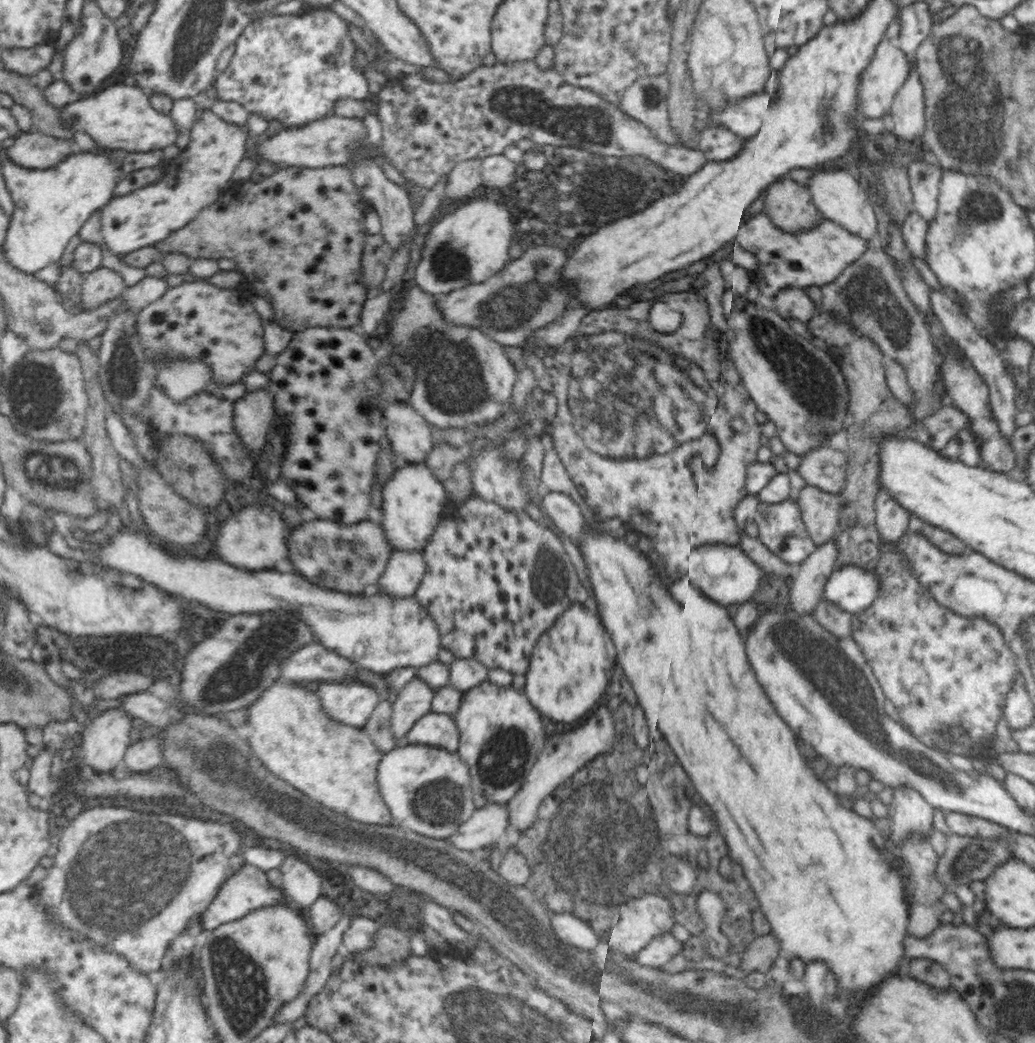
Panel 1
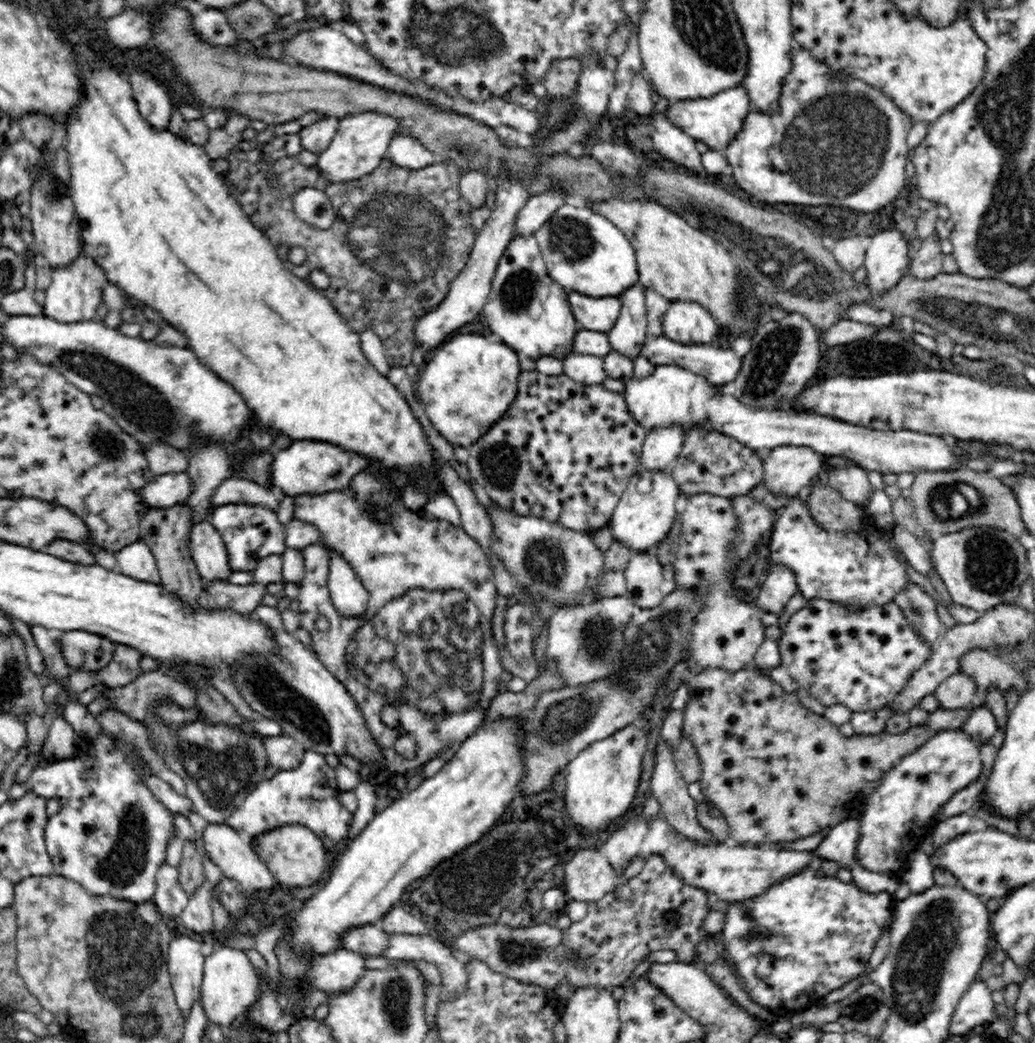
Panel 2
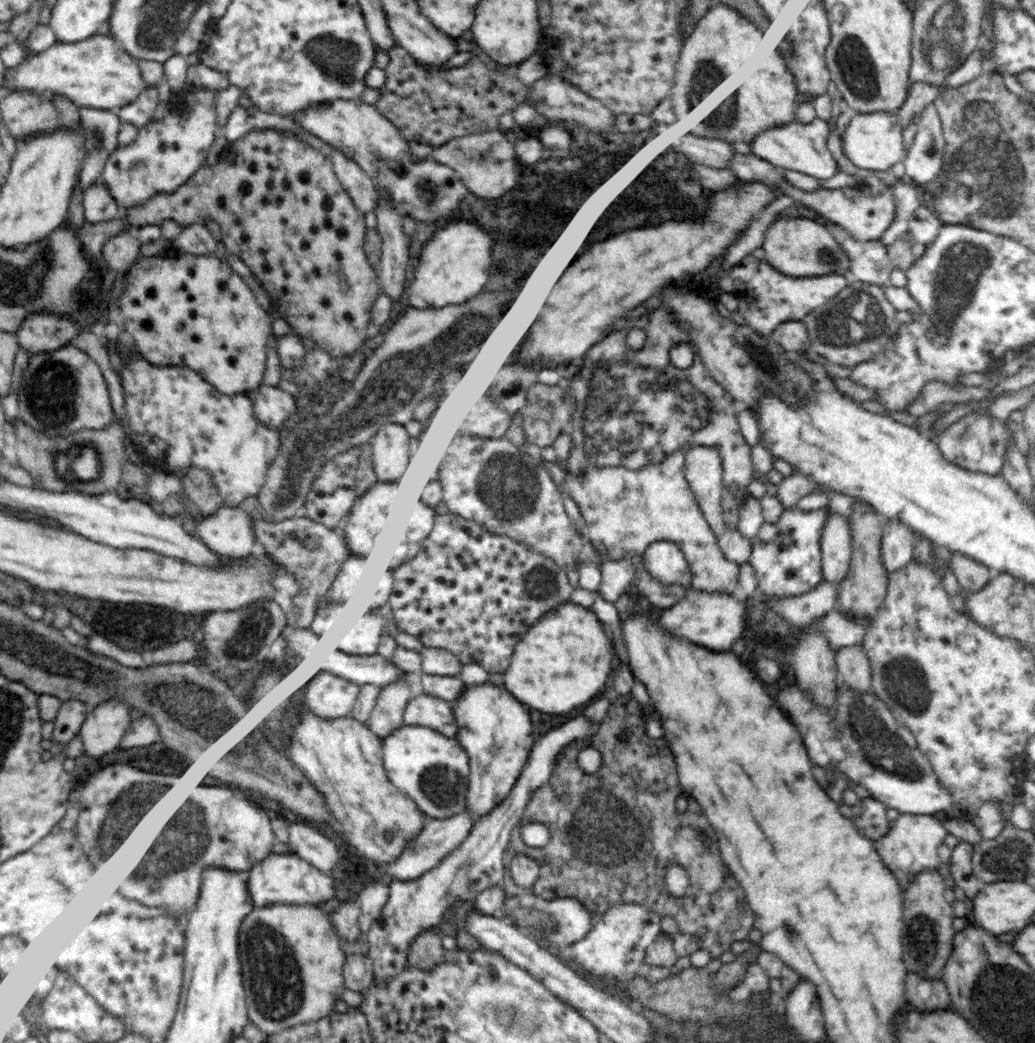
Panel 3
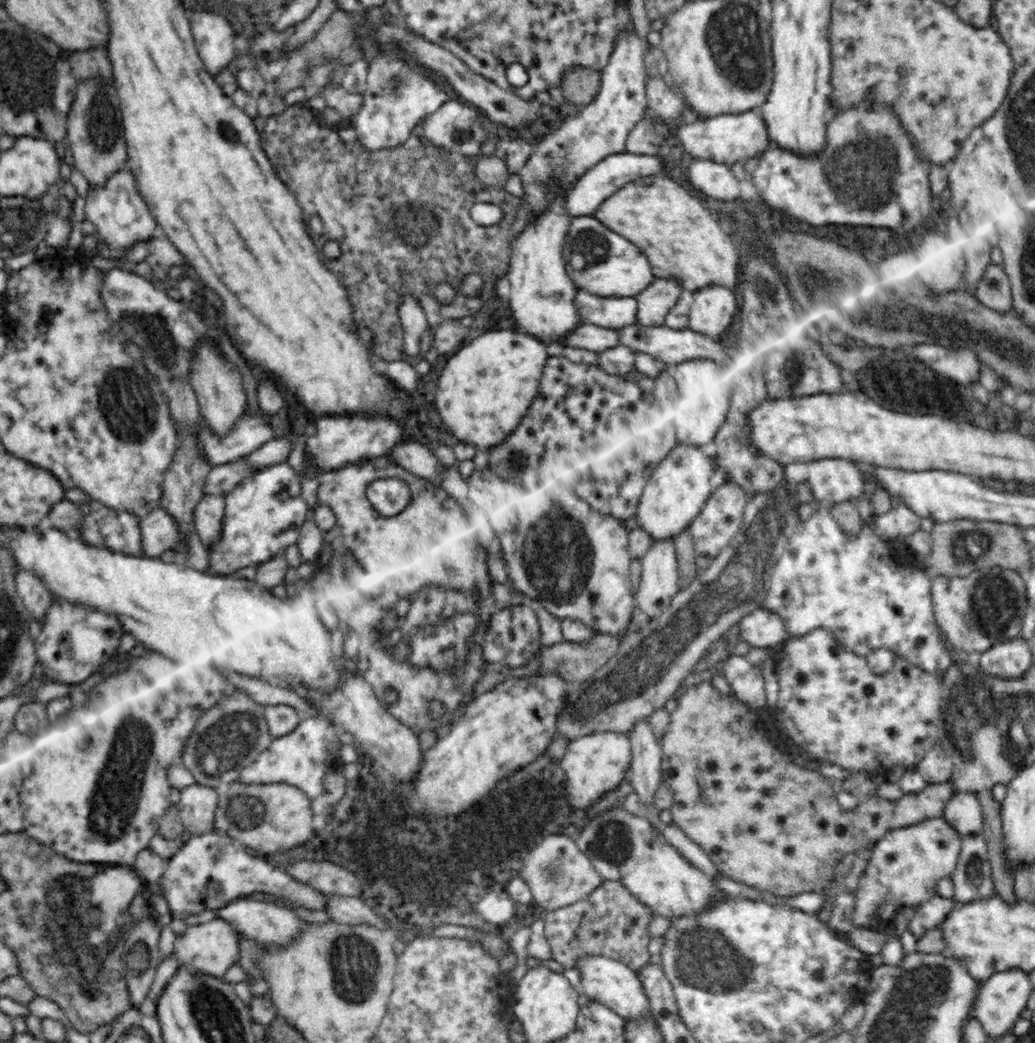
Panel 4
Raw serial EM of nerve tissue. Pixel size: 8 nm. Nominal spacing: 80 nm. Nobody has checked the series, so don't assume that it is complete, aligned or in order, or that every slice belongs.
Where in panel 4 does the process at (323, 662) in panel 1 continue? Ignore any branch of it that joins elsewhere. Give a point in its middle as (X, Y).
(672, 345)

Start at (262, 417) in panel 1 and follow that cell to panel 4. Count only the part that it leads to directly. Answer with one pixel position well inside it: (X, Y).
(761, 628)

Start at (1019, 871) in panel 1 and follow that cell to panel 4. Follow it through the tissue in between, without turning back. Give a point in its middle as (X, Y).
(27, 169)

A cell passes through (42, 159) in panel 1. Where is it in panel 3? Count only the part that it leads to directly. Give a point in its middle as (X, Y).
(26, 115)

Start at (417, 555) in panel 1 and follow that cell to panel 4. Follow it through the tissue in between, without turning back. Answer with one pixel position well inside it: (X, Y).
(698, 415)

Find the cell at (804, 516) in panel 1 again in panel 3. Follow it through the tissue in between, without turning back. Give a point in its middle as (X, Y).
(835, 541)

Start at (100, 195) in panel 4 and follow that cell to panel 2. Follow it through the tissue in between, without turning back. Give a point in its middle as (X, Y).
(74, 293)

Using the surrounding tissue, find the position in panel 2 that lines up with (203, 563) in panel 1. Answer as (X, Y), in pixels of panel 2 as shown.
(821, 447)

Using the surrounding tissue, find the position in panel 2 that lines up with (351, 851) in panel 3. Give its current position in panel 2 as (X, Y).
(643, 154)

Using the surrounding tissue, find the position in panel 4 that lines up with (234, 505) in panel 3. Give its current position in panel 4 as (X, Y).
(818, 514)

